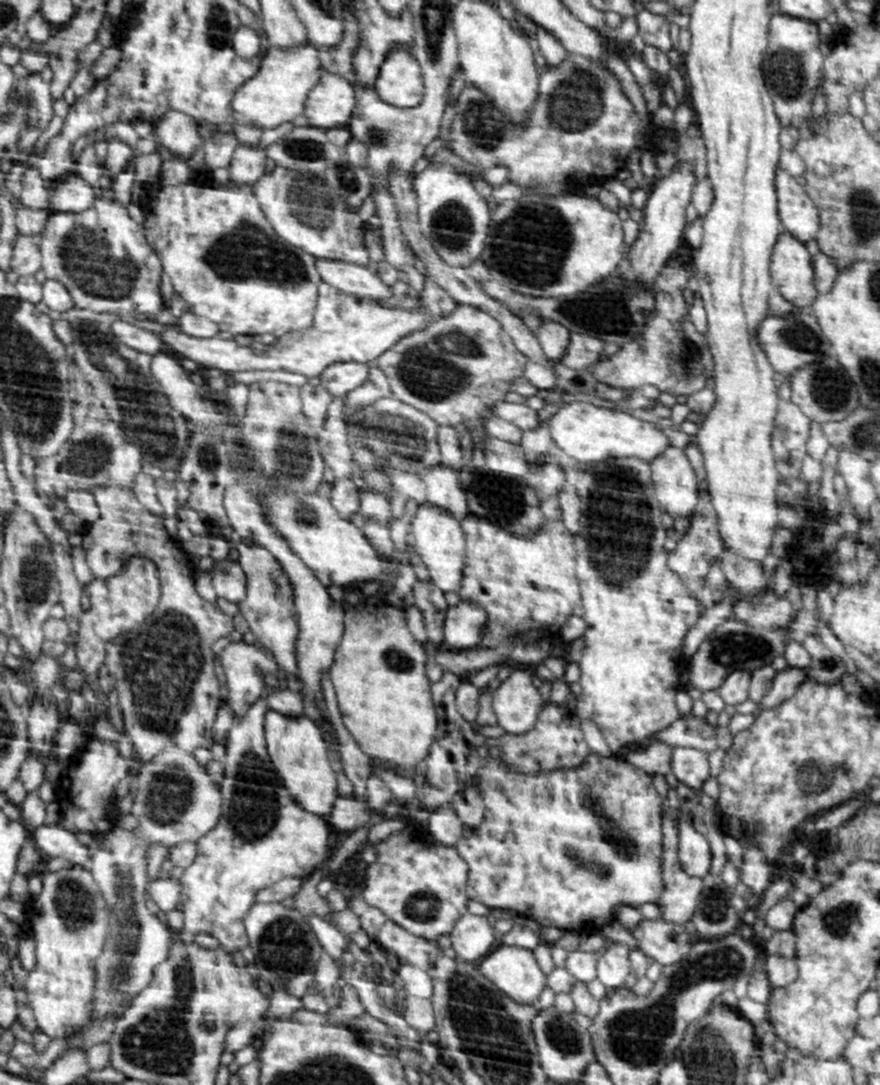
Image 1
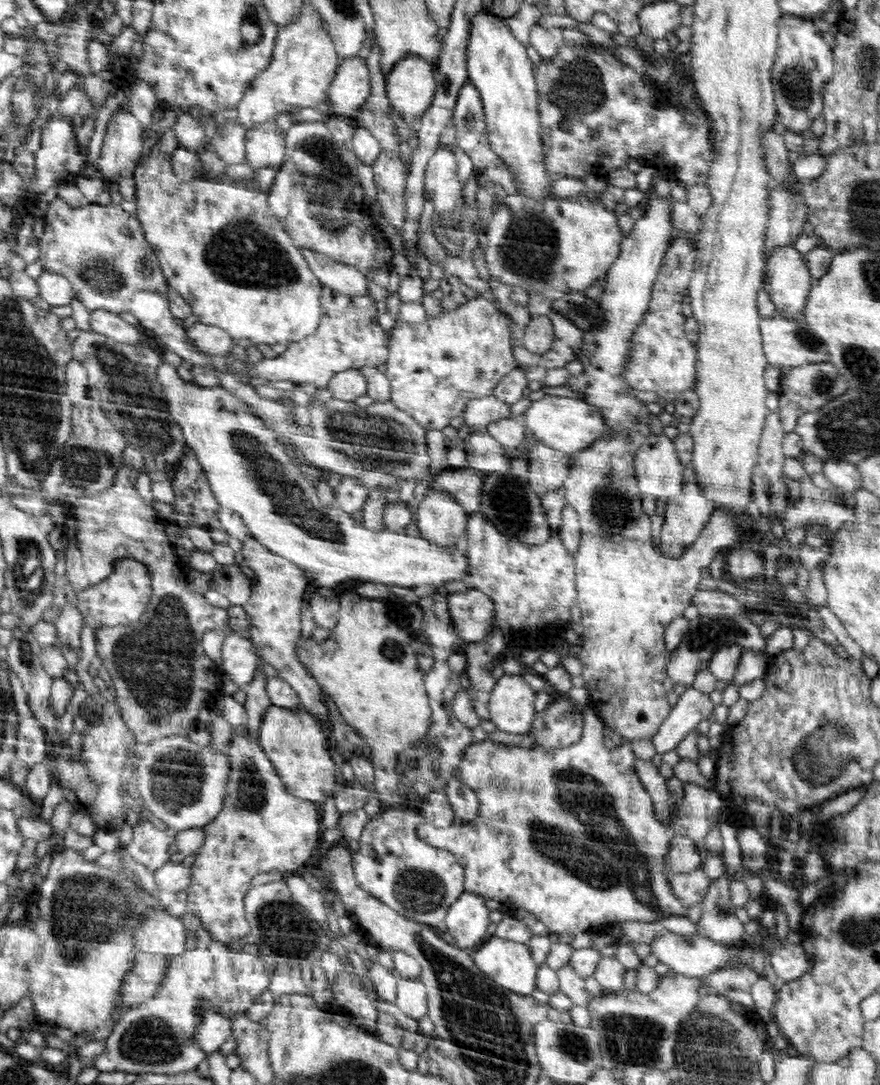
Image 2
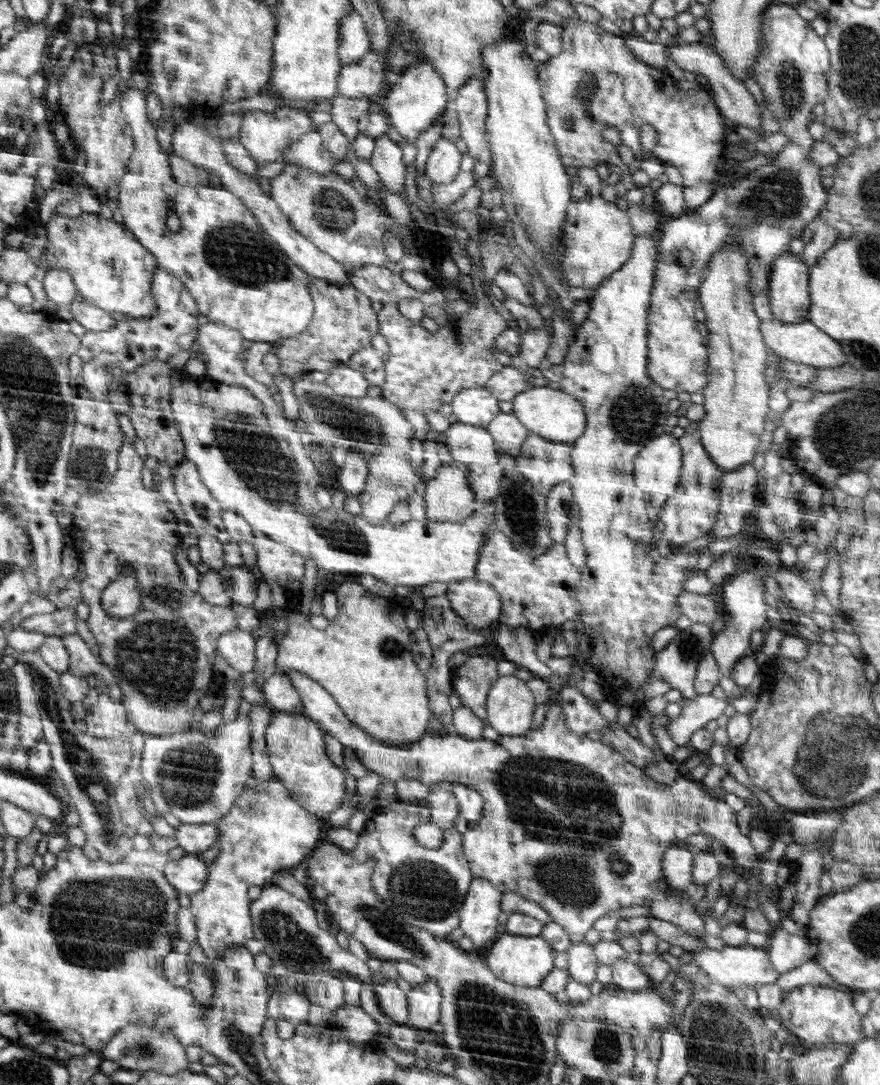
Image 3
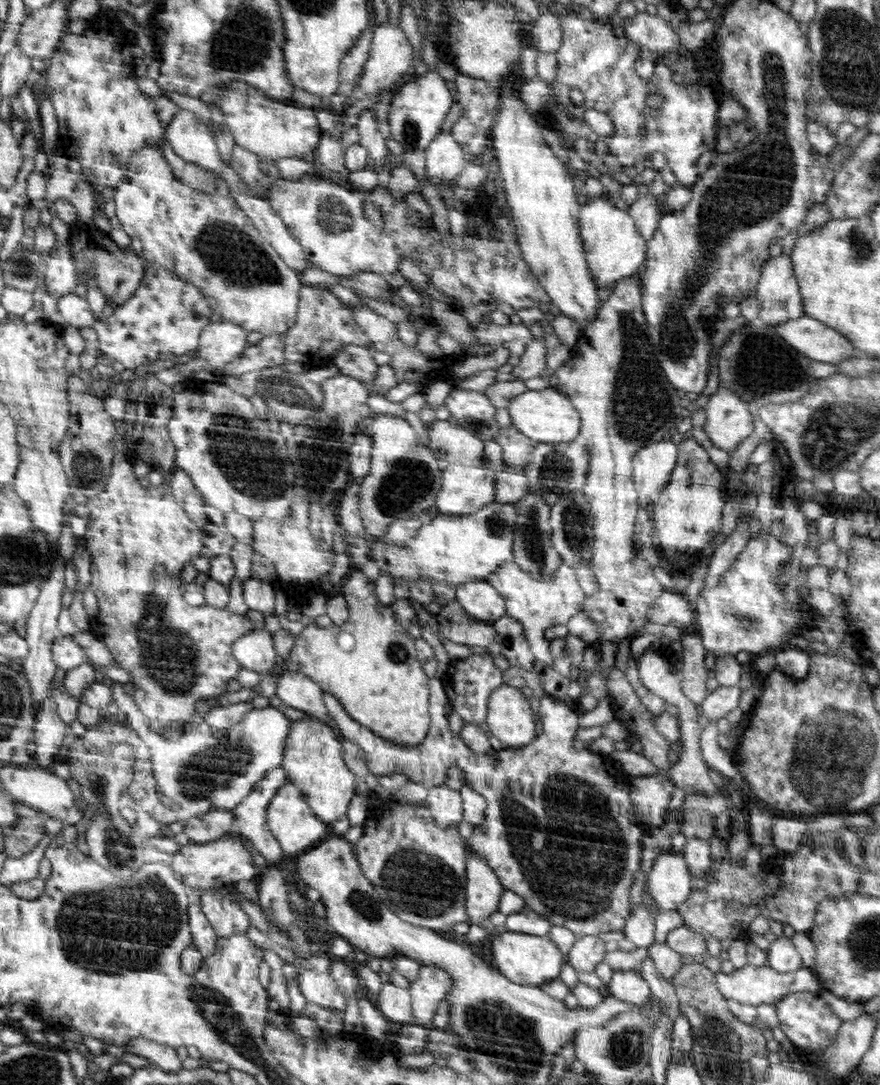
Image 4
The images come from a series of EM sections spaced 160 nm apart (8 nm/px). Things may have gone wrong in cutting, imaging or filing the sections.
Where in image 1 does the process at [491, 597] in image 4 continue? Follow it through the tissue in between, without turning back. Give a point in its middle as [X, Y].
[464, 626]

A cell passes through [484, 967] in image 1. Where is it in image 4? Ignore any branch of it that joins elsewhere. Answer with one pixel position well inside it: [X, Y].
[530, 960]

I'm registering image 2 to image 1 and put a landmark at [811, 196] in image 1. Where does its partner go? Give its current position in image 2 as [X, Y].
[815, 198]

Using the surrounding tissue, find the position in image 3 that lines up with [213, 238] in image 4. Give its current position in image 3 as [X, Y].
[216, 236]

